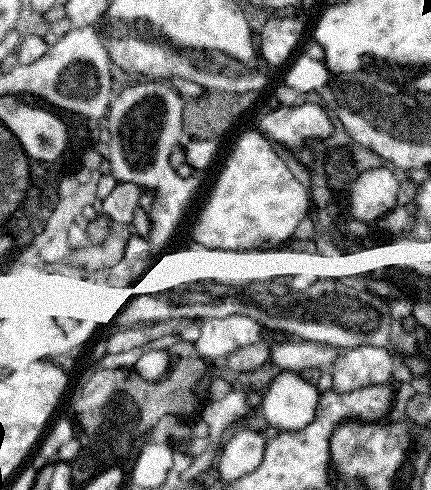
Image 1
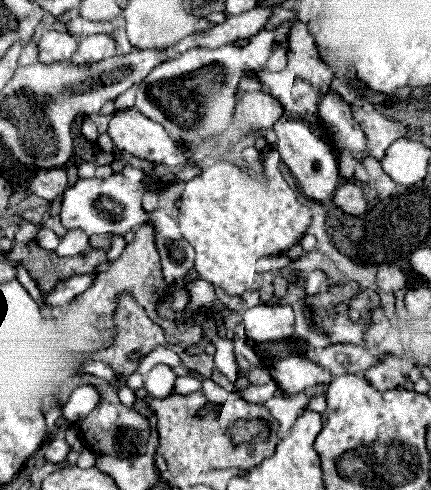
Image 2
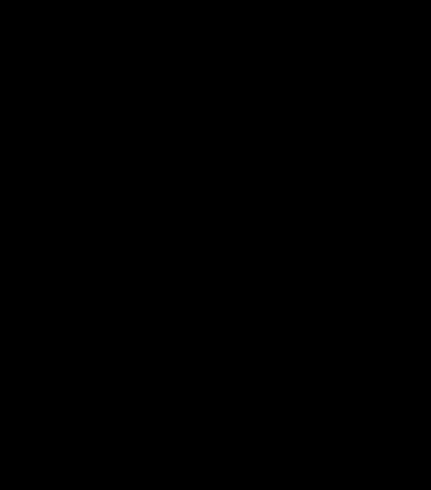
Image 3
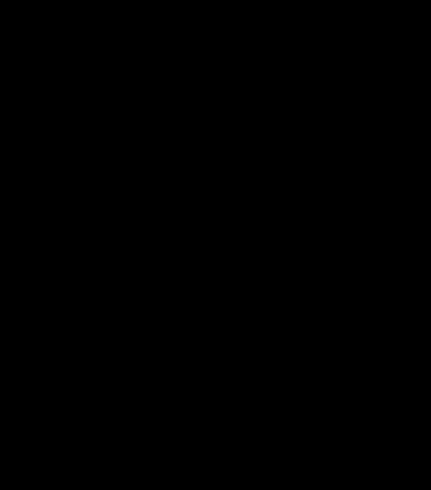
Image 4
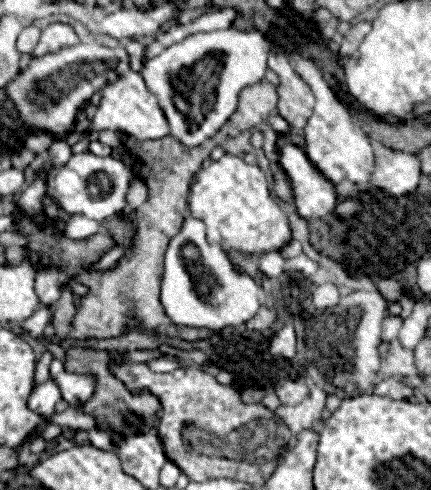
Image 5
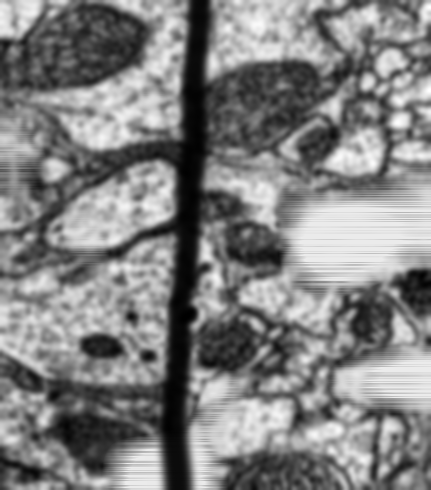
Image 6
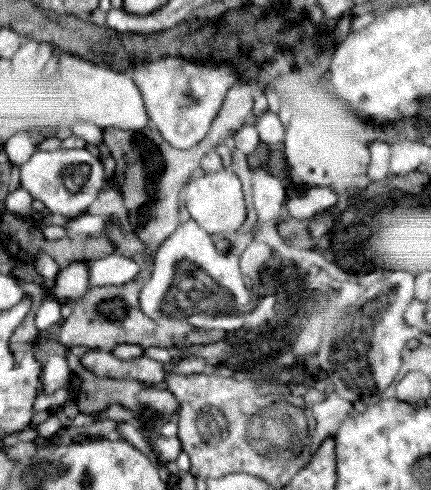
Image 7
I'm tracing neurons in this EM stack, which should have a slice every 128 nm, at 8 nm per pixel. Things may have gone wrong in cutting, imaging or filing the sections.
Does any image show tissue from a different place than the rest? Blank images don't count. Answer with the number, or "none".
6

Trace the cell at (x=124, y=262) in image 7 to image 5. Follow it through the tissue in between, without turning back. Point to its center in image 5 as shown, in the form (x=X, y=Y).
(x=113, y=255)

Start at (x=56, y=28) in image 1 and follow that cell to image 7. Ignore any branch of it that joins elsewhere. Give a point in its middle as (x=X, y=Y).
(x=34, y=55)

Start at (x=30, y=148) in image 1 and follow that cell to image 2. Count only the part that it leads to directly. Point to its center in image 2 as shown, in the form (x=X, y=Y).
(x=33, y=115)

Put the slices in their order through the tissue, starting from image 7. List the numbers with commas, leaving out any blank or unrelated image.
7, 5, 2, 1

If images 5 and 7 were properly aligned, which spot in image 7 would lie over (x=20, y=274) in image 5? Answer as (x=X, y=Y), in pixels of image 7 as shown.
(x=6, y=276)

